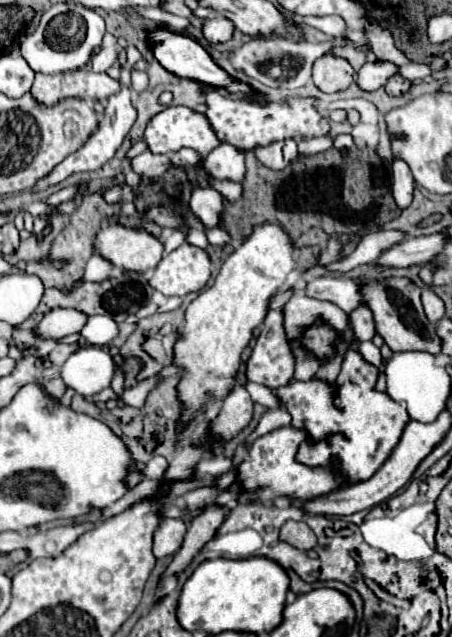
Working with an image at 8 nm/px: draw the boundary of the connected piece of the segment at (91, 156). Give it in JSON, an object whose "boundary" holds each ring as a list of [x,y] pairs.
{"boundary":[[[121,84],[121,90],[113,96],[109,96],[105,100],[105,110],[103,116],[99,118],[99,124],[95,128],[95,132],[89,136],[89,140],[71,156],[67,156],[67,160],[63,160],[63,164],[59,164],[59,168],[55,168],[55,172],[51,172],[51,176],[47,176],[47,180],[39,180],[39,184],[35,184],[37,190],[43,190],[47,186],[55,186],[59,182],[63,182],[67,176],[71,176],[73,172],[85,172],[85,170],[99,170],[107,160],[113,158],[113,154],[117,152],[117,148],[121,146],[123,138],[129,134],[133,122],[137,118],[137,110],[131,104],[131,90]]]}

